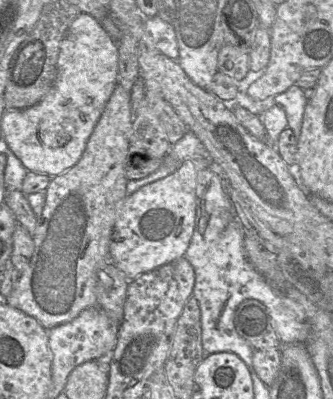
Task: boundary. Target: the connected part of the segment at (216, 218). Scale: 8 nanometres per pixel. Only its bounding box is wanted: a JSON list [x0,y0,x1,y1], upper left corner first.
[126,130,311,371]

